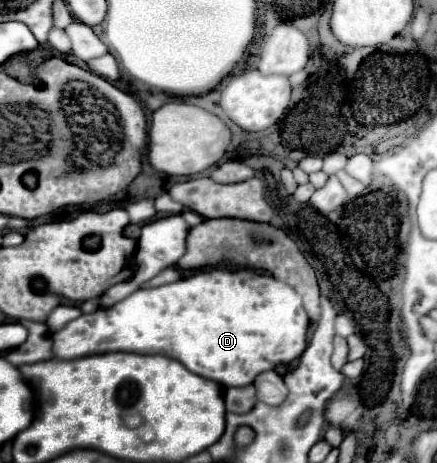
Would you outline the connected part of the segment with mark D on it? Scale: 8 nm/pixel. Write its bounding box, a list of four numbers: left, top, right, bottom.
[54,268,308,386]

